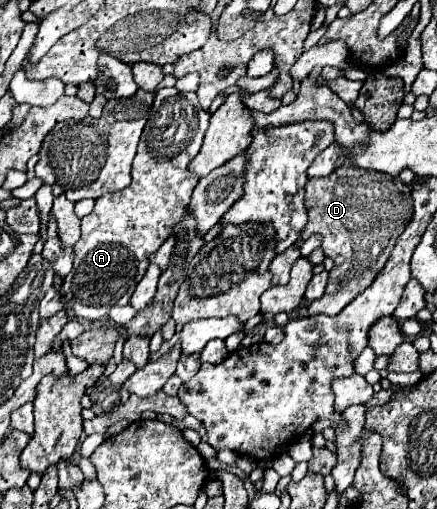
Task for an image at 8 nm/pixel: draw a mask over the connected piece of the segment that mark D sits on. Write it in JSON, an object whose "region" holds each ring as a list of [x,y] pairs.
{"region":[[[346,162],[324,178],[308,178],[308,224],[304,226],[300,242],[310,234],[322,234],[322,250],[334,260],[326,292],[310,304],[310,314],[336,316],[376,280],[398,234],[402,234],[414,214],[412,188],[404,188],[402,182],[398,182],[398,186],[400,188],[392,188],[392,182],[384,182],[382,174],[356,168],[352,162]]]}

